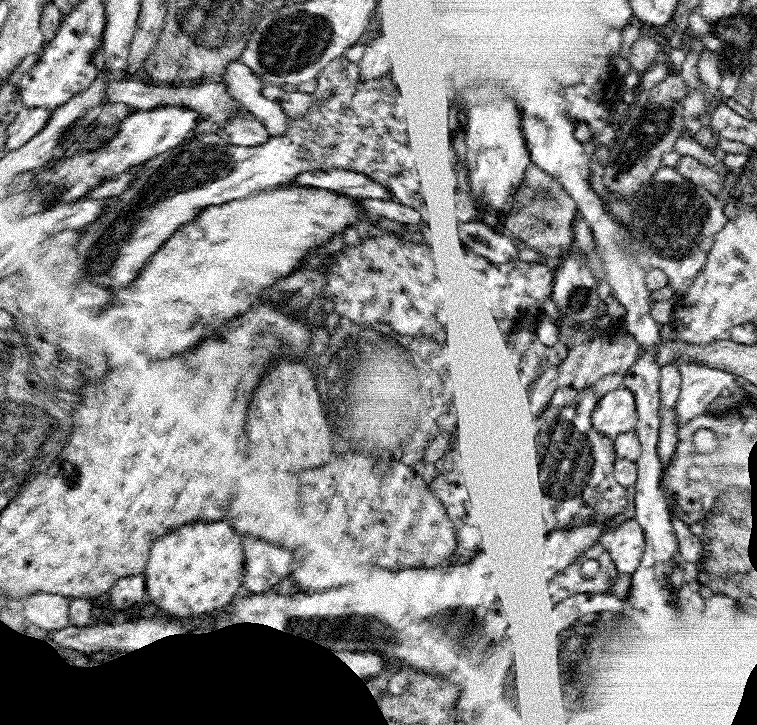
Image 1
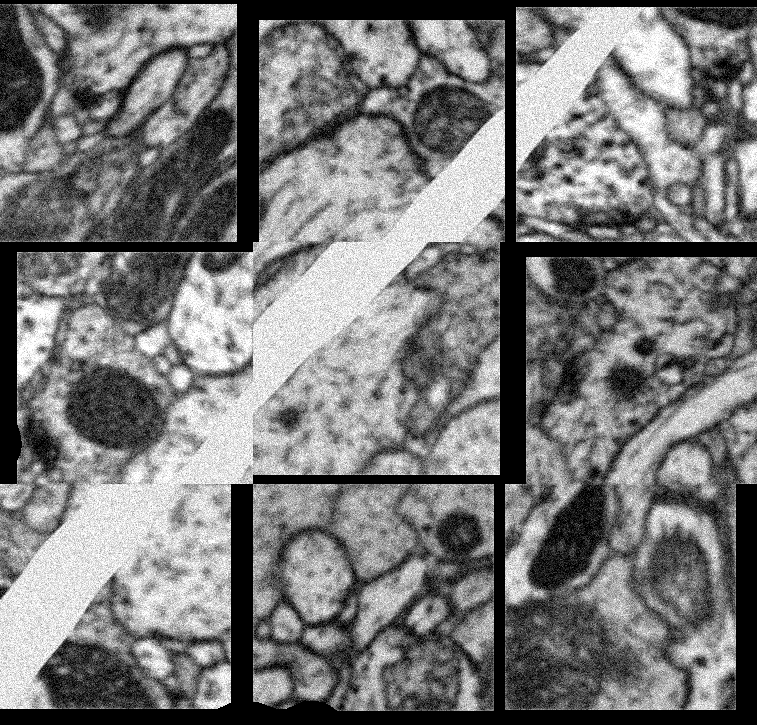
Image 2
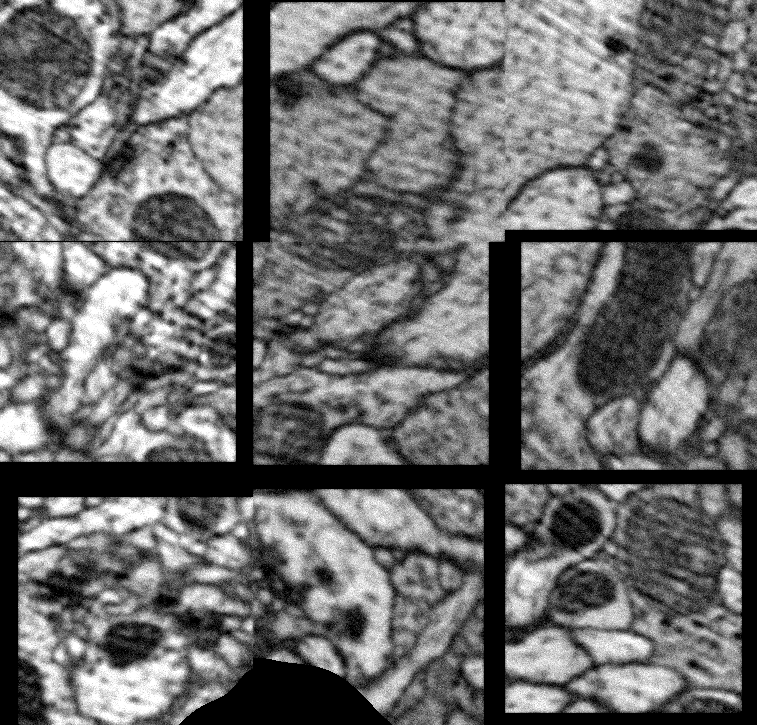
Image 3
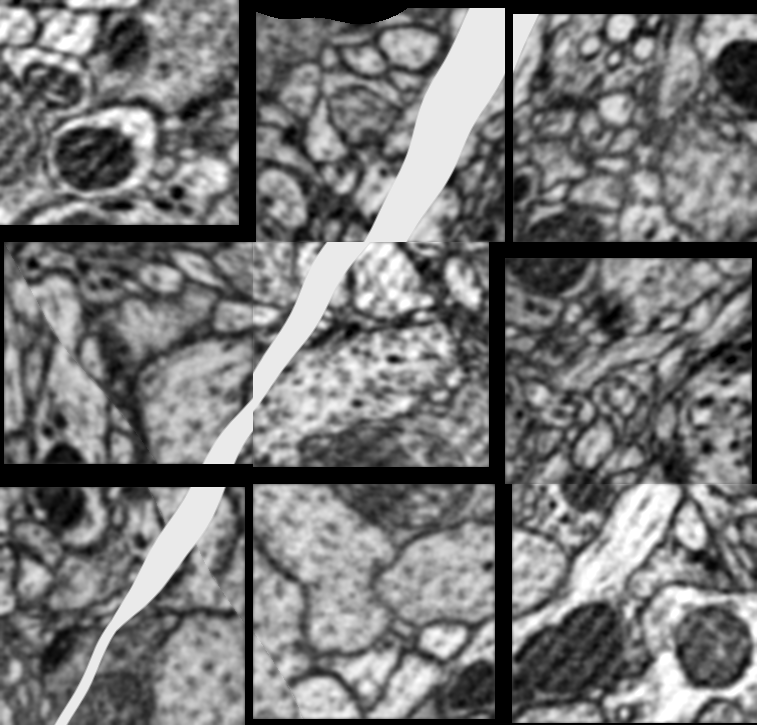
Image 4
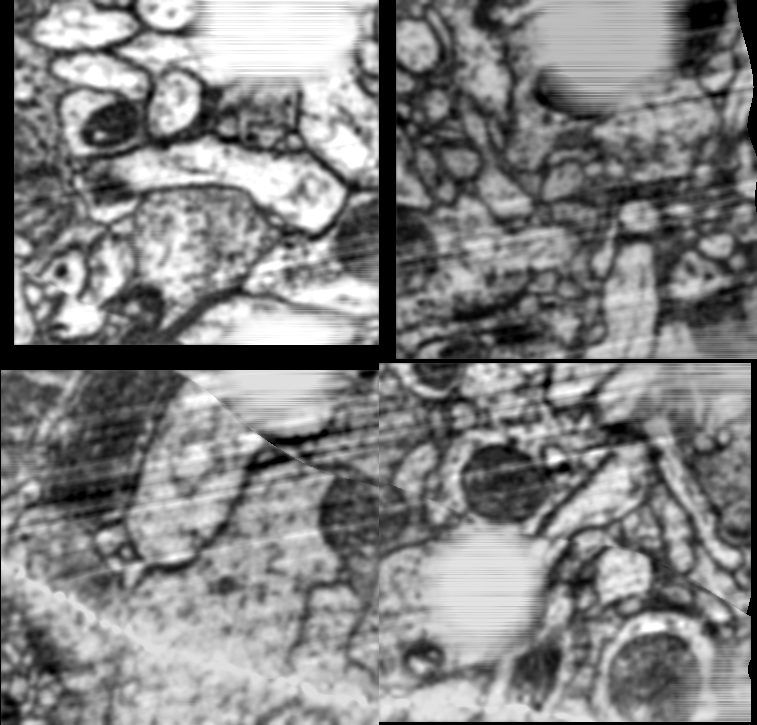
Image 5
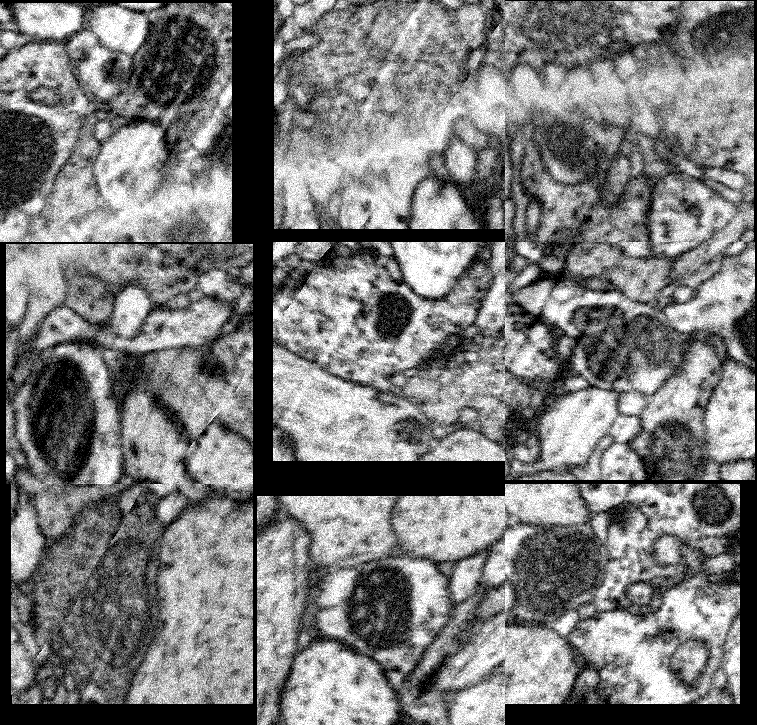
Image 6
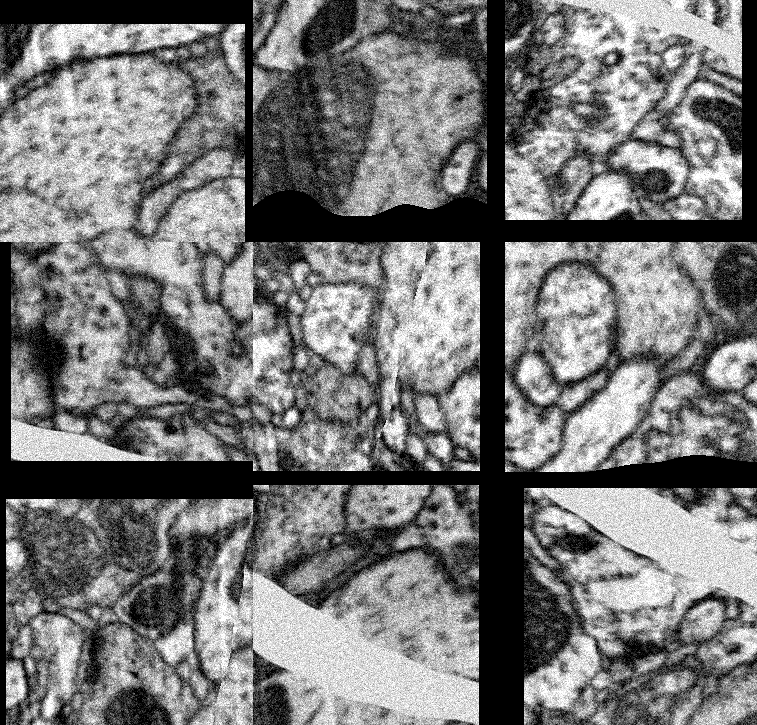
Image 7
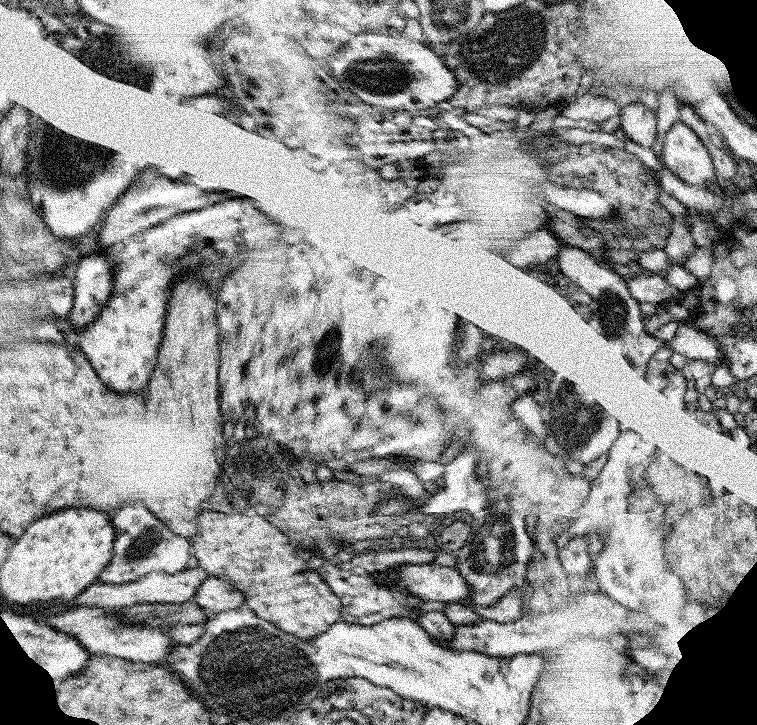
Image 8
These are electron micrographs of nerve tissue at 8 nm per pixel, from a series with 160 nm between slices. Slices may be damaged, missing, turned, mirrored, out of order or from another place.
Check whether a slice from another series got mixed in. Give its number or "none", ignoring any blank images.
none

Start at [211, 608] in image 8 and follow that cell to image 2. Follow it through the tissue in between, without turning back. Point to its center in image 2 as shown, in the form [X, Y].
[388, 596]

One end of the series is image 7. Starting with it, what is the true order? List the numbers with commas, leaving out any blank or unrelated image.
7, 2, 5, 3, 1, 4, 8, 6

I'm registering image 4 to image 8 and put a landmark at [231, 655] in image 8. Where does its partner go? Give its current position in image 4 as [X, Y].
[537, 656]

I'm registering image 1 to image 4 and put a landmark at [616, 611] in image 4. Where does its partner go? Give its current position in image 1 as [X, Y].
[486, 606]

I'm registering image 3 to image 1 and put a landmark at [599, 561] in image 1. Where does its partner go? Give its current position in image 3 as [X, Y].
[85, 152]

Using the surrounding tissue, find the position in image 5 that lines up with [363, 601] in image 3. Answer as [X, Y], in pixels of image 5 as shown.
[319, 107]

